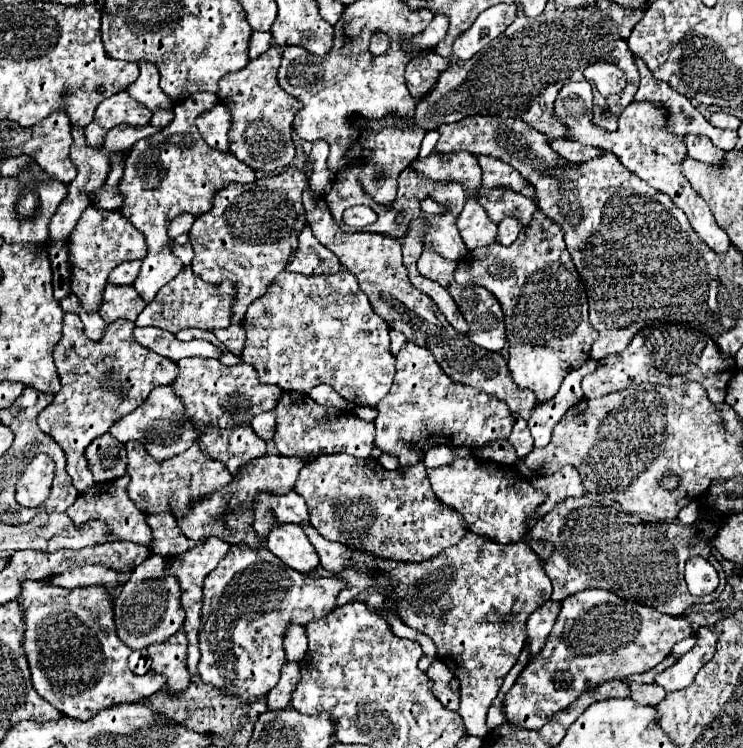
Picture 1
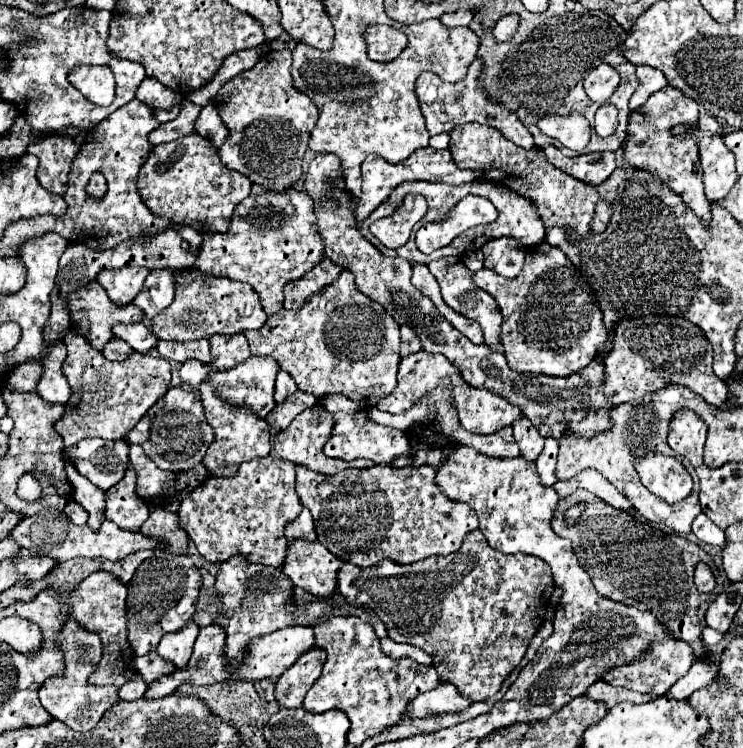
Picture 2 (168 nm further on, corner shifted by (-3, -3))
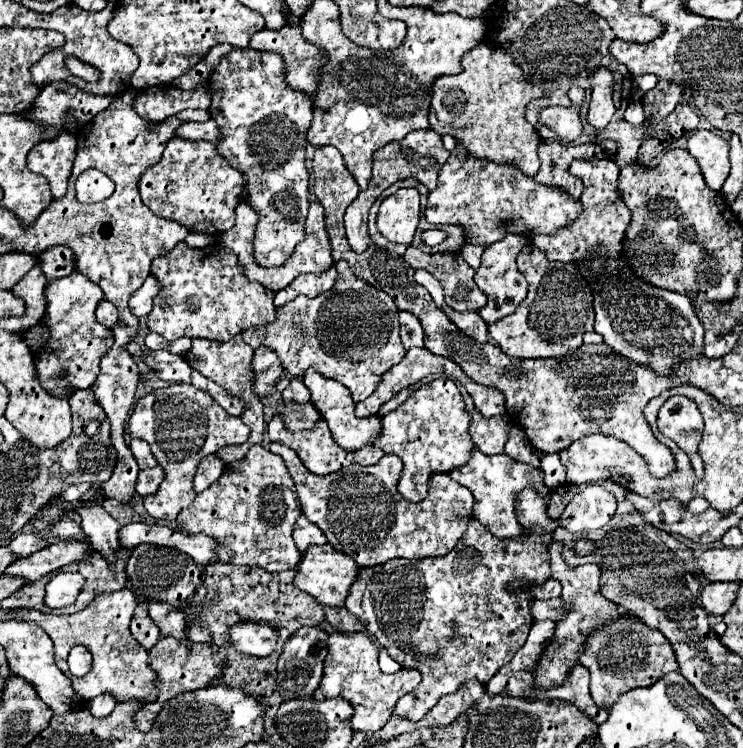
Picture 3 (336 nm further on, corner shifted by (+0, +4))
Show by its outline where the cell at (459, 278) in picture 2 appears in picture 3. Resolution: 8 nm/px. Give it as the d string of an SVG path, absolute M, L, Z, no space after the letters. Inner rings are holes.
M409 246L403 254L403 260L411 268L423 268L431 272L445 288L447 306L457 312L477 310L485 306L487 296L473 282L475 270L465 264L461 252L443 252L443 254L425 254L419 248Z

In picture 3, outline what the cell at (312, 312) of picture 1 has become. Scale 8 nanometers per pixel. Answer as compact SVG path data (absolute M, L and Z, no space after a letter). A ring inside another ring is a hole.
M339 260L335 268L337 268L337 282L333 290L323 292L317 298L297 296L293 302L285 304L283 308L277 308L277 320L273 324L249 328L241 336L251 348L267 346L275 350L279 354L283 368L291 376L303 376L303 372L313 368L321 376L341 382L345 388L349 388L353 402L361 402L369 394L373 394L373 390L381 380L381 374L387 372L391 366L399 364L405 356L405 348L399 340L399 312L395 302L389 296L385 296L383 290L357 278L345 260Z

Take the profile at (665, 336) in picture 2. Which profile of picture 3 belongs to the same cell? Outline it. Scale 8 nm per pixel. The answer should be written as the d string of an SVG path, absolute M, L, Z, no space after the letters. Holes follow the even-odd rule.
M591 158L591 160L575 159L570 164L570 173L583 182L583 194L579 198L583 210L581 214L559 232L545 236L537 234L533 236L533 244L545 252L549 262L563 262L563 264L575 264L581 272L581 276L587 280L593 292L593 304L595 304L595 332L603 336L605 344L609 344L617 354L637 360L637 364L649 364L651 368L657 368L657 372L669 372L673 364L679 364L685 360L685 356L699 356L701 344L703 344L703 326L697 320L693 312L693 304L687 296L681 296L679 292L663 290L641 276L635 274L633 266L623 258L623 240L625 232L631 224L631 210L621 200L621 192L617 190L617 178L619 168L613 164L611 158Z

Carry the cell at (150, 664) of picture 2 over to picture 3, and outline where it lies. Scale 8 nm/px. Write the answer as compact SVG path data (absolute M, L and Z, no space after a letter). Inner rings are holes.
M161 638L151 650L149 650L149 664L157 674L158 699L155 704L149 704L141 708L141 712L135 712L133 724L141 732L149 732L155 718L159 716L163 704L167 700L187 691L207 688L213 680L221 676L221 670L225 666L225 650L219 644L187 642L177 638Z

